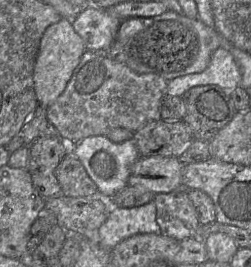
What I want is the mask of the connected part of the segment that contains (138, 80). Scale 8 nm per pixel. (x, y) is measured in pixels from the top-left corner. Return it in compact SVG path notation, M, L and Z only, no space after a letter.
M86 50L74 69L64 91L47 108L47 120L68 144L98 135L108 135L113 129L136 132L147 123L161 119L161 103L167 94L167 83L155 73L138 73L109 58L105 52Z

